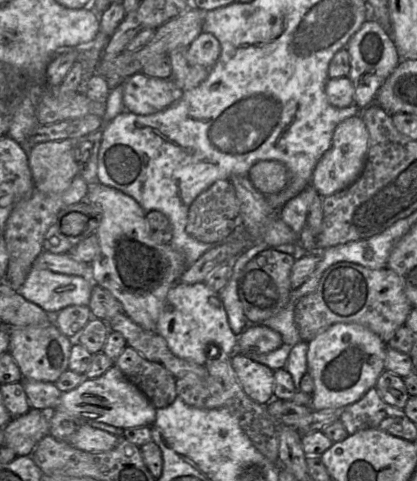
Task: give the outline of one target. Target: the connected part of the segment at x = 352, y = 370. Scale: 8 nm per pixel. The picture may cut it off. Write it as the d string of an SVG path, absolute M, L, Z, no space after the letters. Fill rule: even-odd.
M336 323L321 331L308 342L307 373L314 381L314 390L311 397L312 411L327 408L343 408L359 400L369 389L374 388L376 382L385 370L385 342L370 329L350 323Z

